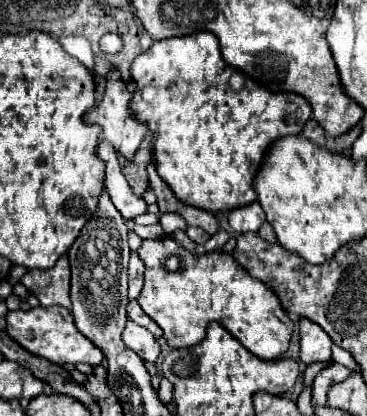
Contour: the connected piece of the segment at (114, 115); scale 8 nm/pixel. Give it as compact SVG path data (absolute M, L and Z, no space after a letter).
M111 68L109 74L105 76L105 92L103 92L103 100L93 106L89 112L83 114L83 120L87 124L99 124L103 128L103 138L117 150L121 152L125 158L131 158L135 154L135 150L139 148L141 140L147 134L147 126L139 124L139 120L135 118L133 110L131 110L131 98L133 94L127 88L127 82L121 78L117 68Z

